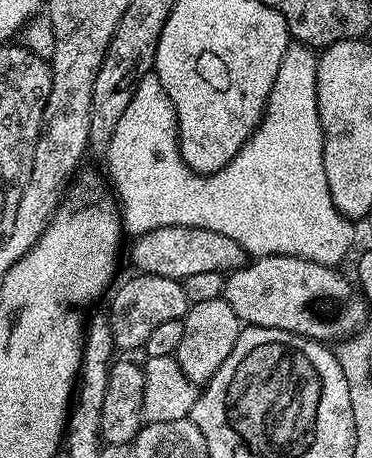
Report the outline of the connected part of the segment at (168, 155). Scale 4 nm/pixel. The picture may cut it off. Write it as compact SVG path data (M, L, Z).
M299 42L289 43L282 66L278 70L278 78L274 78L272 92L268 95L268 105L264 108L264 115L260 118L260 125L252 131L252 137L230 158L230 162L222 170L217 172L203 173L195 172L186 162L180 153L180 134L176 131L176 111L162 86L160 79L149 74L142 77L136 83L134 98L130 98L130 106L118 118L118 126L114 126L114 134L110 138L106 155L108 155L108 176L111 187L114 189L115 199L118 201L118 211L123 227L132 231L133 237L146 234L150 230L158 230L162 226L190 226L191 228L201 228L202 230L214 230L214 234L226 234L234 238L245 250L249 257L257 256L301 256L307 260L313 260L319 264L339 265L339 260L344 260L348 256L348 251L352 248L352 243L356 240L356 232L352 229L353 221L349 217L341 215L332 201L332 195L326 182L326 166L324 165L324 127L318 114L318 98L316 97L316 61L317 55L308 45Z

